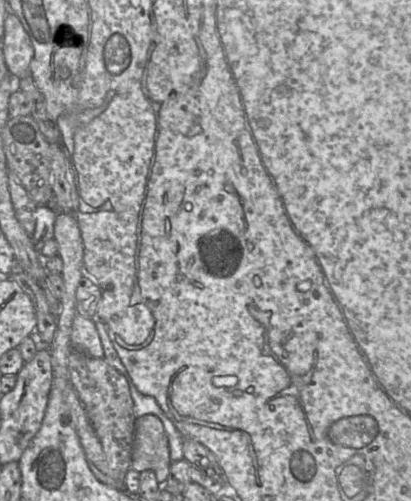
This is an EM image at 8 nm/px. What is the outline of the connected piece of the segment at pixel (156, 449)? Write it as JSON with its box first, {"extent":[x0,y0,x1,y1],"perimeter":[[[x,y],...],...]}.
{"extent":[131,415,171,484],"perimeter":[[[143,415],[135,420],[131,469],[152,471],[163,484],[171,466],[169,441],[162,421],[155,415]]]}

